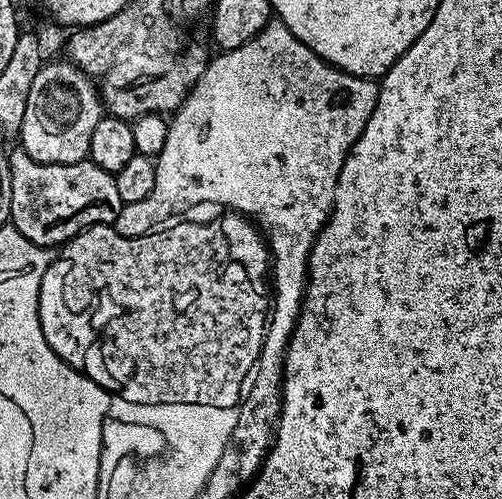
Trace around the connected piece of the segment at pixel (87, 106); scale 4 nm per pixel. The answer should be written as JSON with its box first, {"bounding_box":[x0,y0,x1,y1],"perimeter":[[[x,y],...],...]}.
{"bounding_box":[18,60,101,164],"perimeter":[[[63,60],[56,64],[44,63],[37,78],[33,78],[33,87],[29,89],[29,106],[25,106],[25,122],[18,134],[18,139],[23,140],[22,151],[42,164],[72,164],[88,159],[89,138],[93,138],[93,130],[101,115],[101,101],[92,77],[83,73],[76,64]]]}

